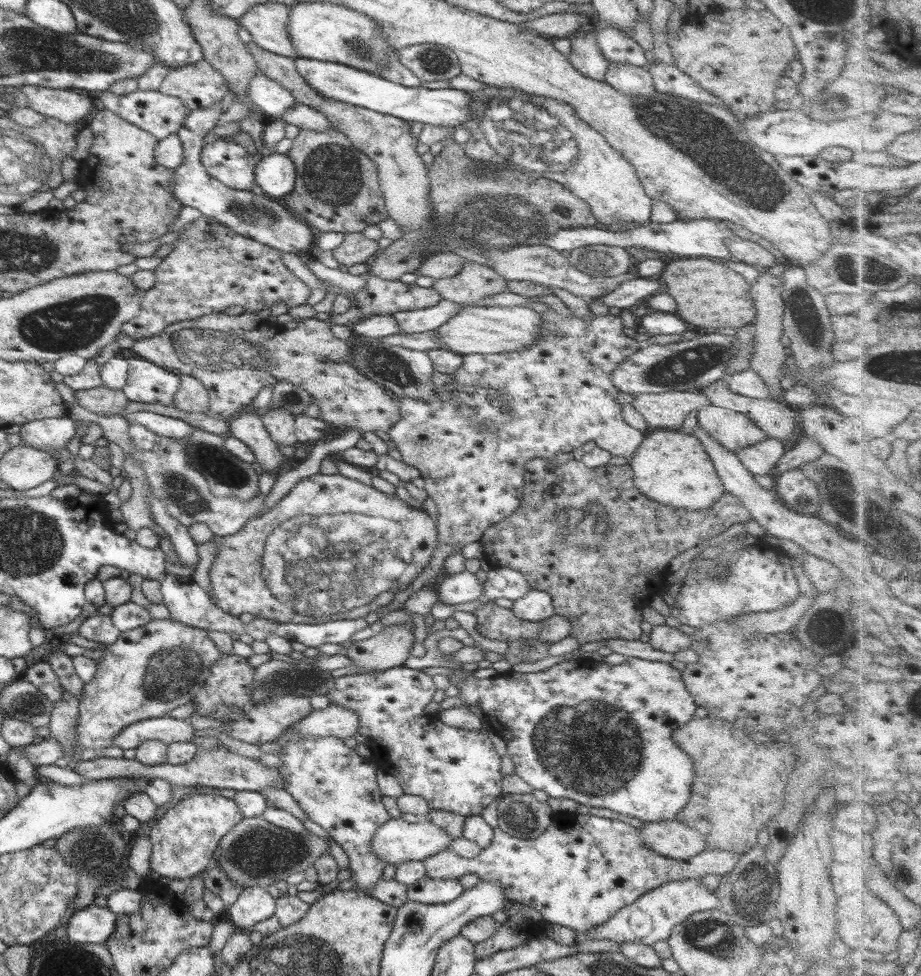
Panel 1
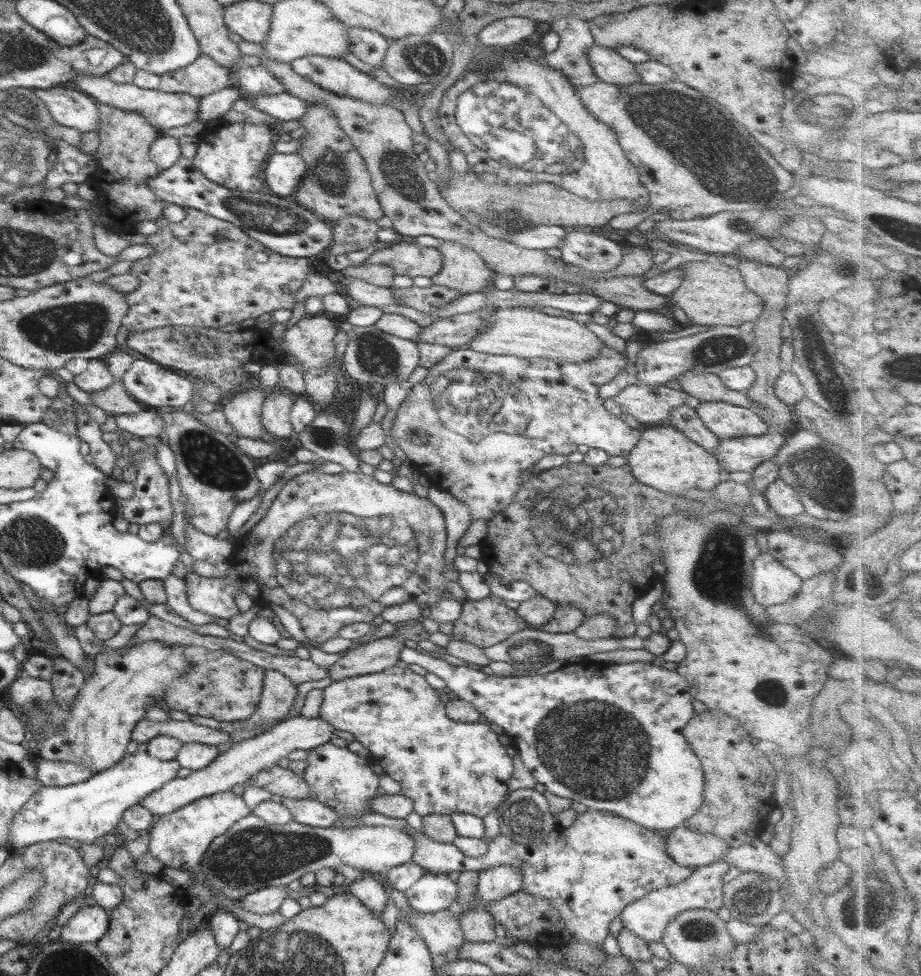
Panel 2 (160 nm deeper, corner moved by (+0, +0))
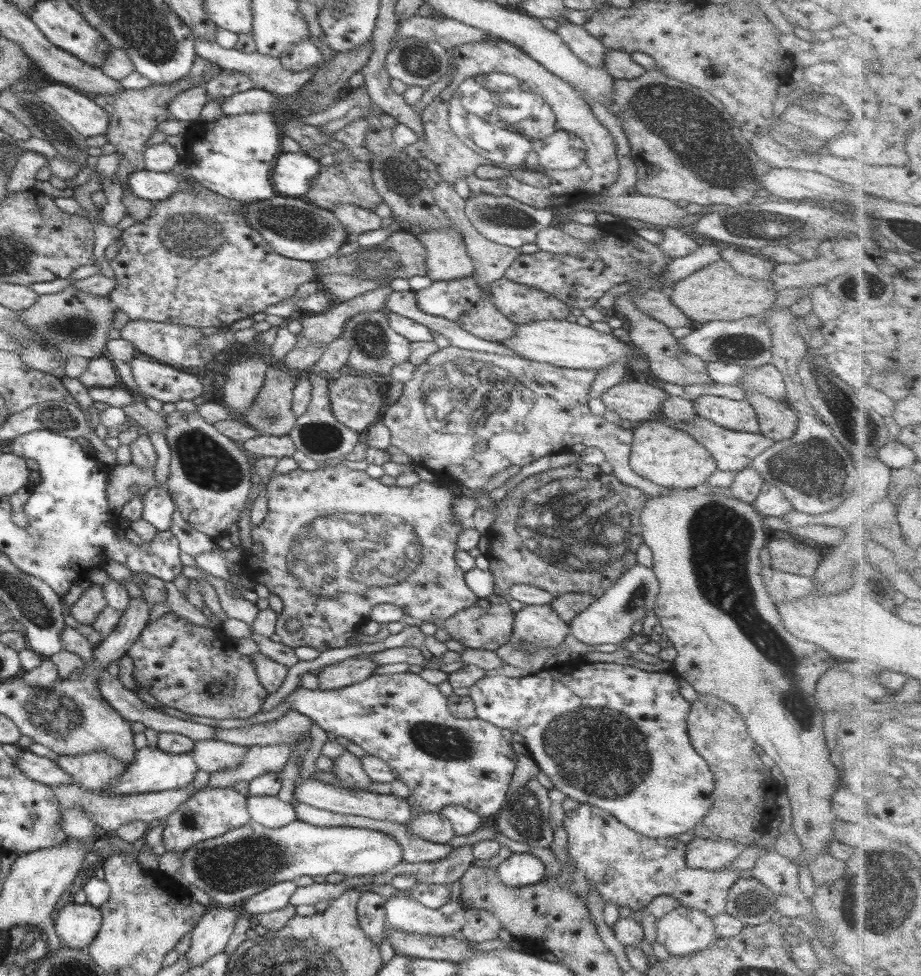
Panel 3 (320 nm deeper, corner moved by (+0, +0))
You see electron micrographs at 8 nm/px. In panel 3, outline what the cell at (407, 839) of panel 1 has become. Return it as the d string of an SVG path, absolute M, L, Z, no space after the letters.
M249 820L242 828L232 829L216 838L189 846L178 856L181 866L171 879L179 886L203 890L212 904L228 907L241 904L245 899L276 882L291 881L297 876L327 876L339 873L346 878L382 874L402 862L403 854L395 840L376 831L343 826L317 827L293 820L280 828L264 828Z

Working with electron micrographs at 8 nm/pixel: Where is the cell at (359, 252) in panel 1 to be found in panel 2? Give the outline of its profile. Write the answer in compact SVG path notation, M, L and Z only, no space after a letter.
M347 215L335 221L332 227L333 244L354 244L360 249L375 242L375 232L379 229L376 221L361 218L357 215Z

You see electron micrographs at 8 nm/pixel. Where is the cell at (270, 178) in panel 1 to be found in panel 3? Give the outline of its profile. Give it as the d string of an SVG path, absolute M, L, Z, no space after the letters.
M281 153L275 160L272 187L282 197L301 198L317 178L320 164L305 153Z

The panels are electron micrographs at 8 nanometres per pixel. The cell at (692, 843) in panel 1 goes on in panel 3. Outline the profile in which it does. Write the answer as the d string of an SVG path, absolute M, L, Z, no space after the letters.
M695 837L684 844L685 866L707 871L724 870L738 859L746 844L734 841L701 839Z

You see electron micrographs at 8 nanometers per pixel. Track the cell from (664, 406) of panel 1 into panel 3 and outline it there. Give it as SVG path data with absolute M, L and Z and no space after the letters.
M631 381L619 383L598 396L605 410L615 412L619 418L629 422L655 419L660 404L667 394L660 386L650 386L645 382Z

